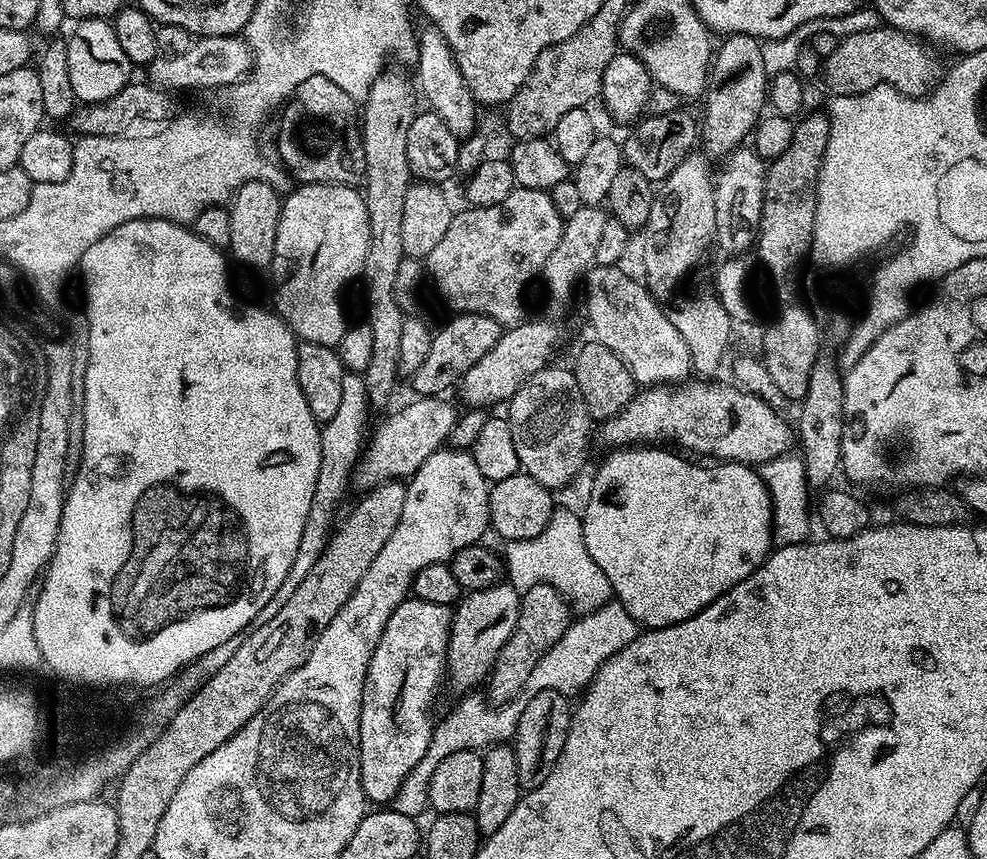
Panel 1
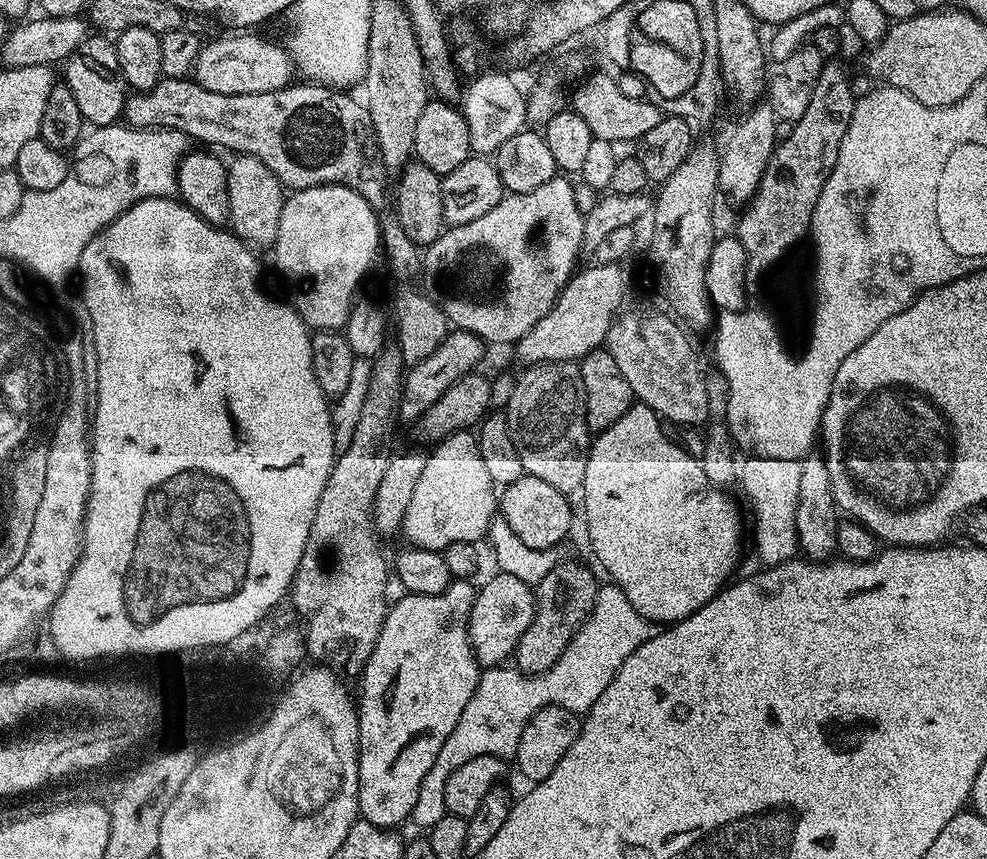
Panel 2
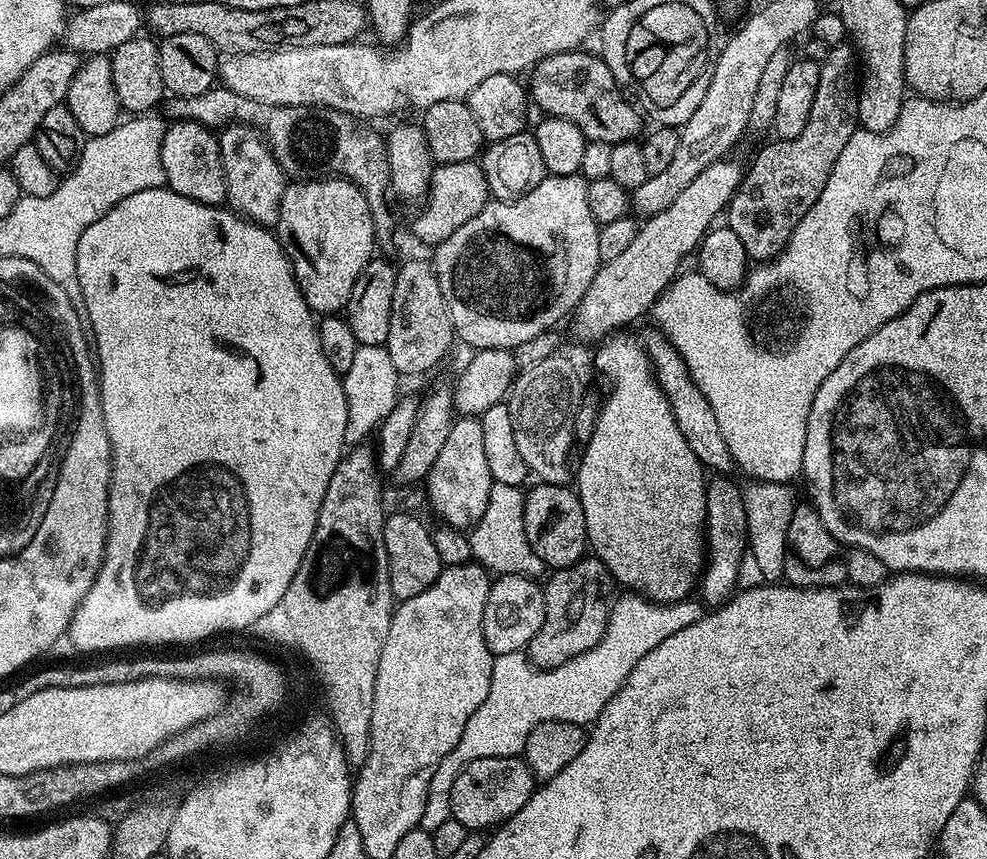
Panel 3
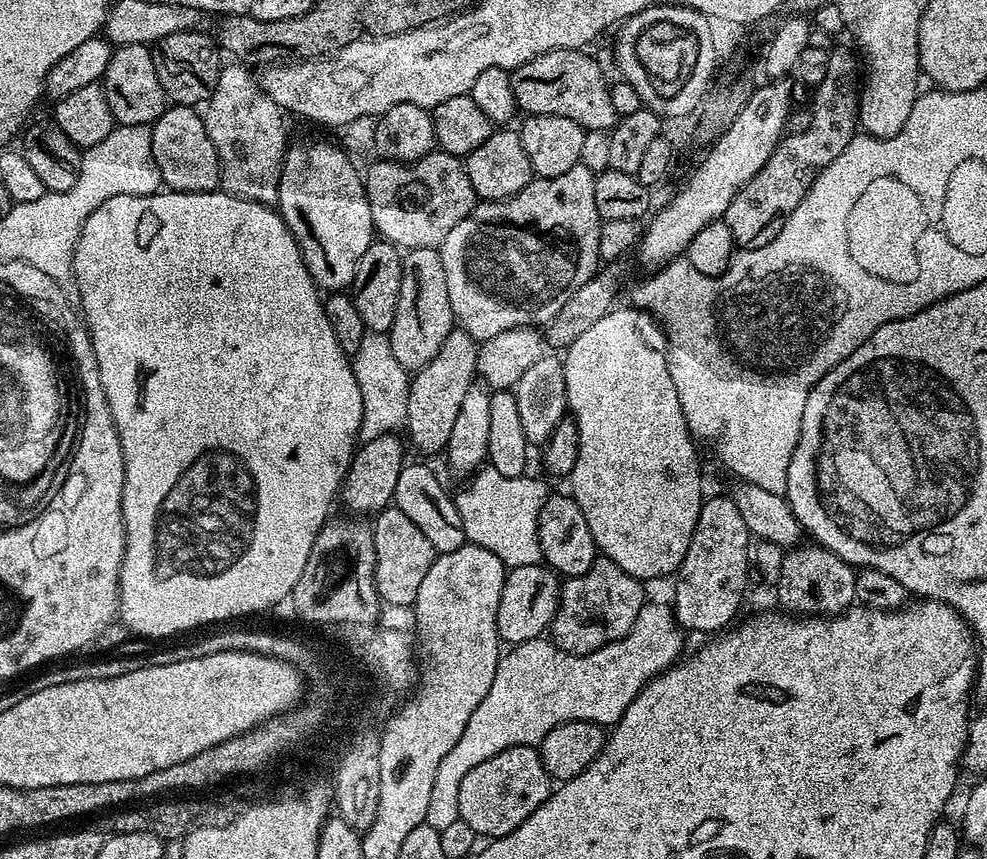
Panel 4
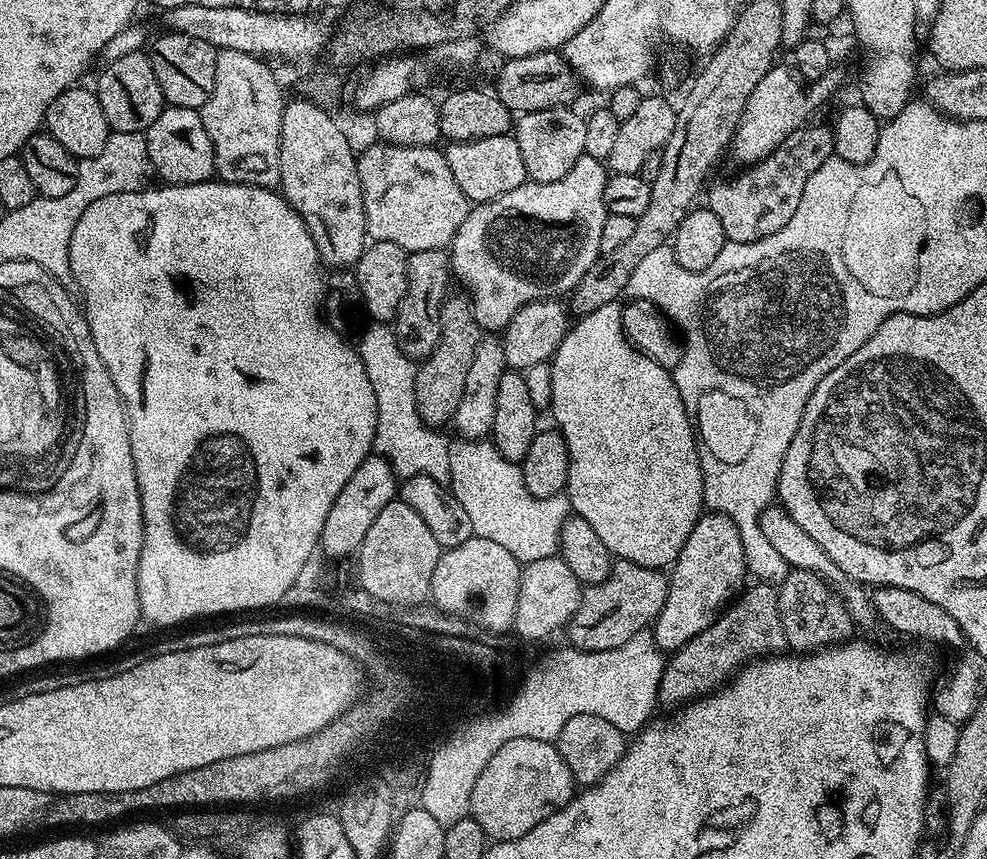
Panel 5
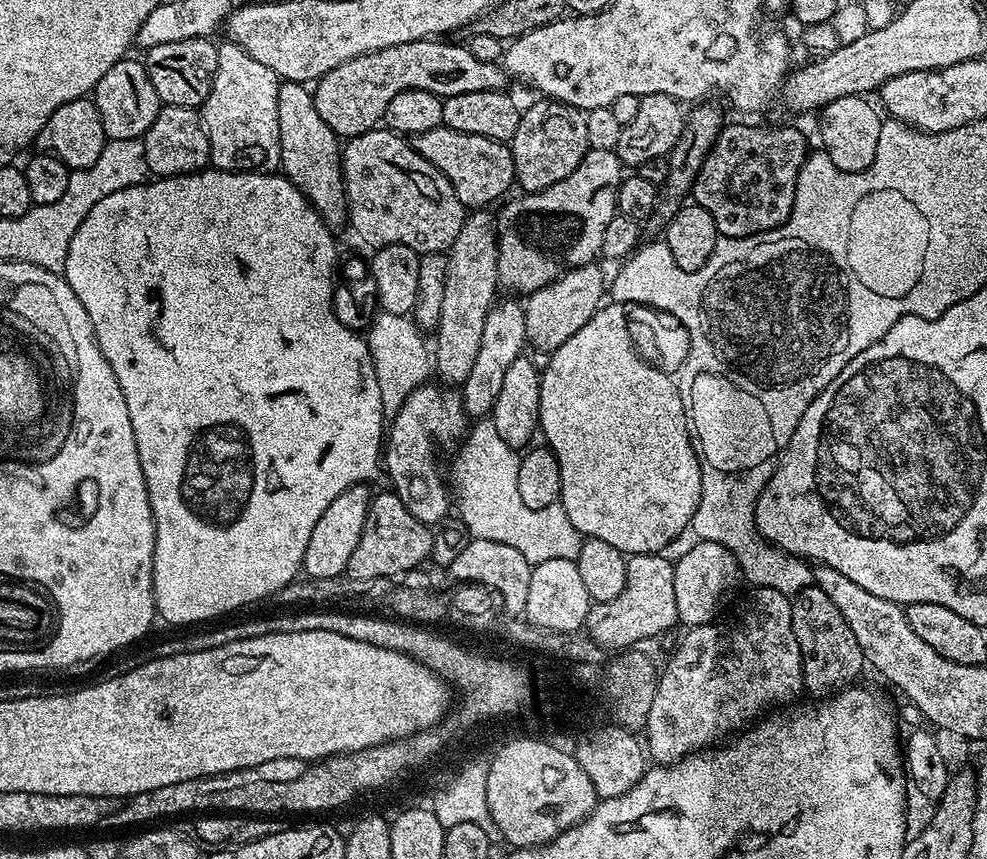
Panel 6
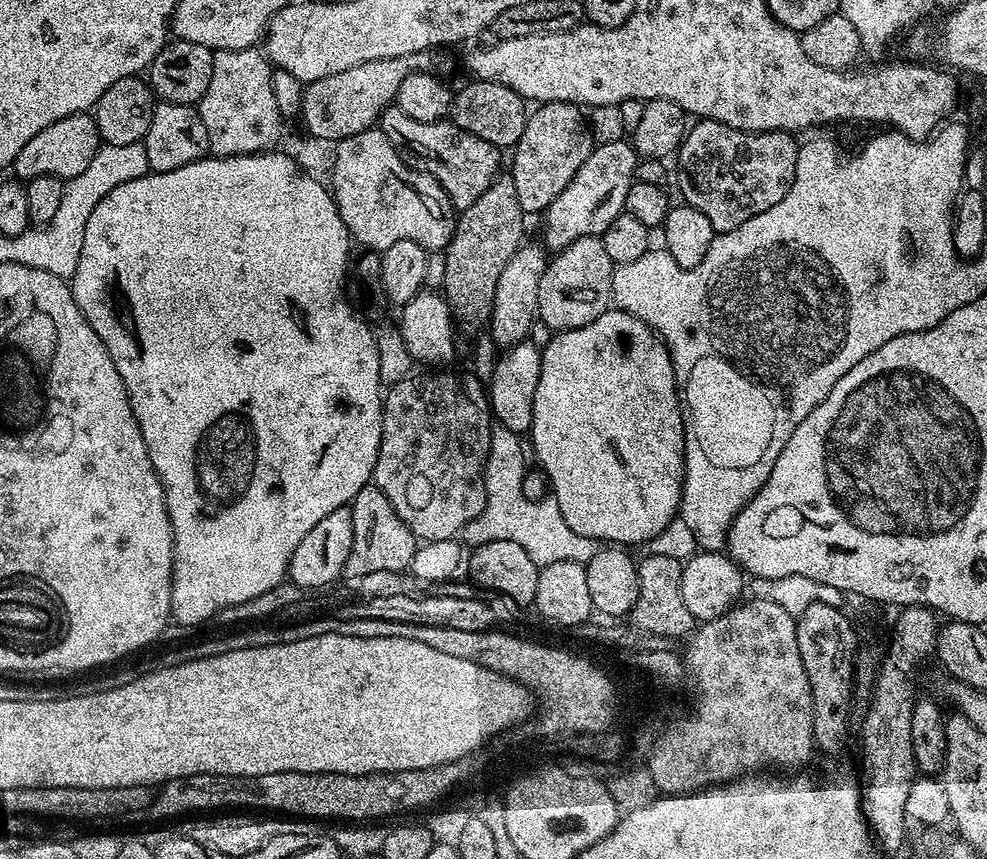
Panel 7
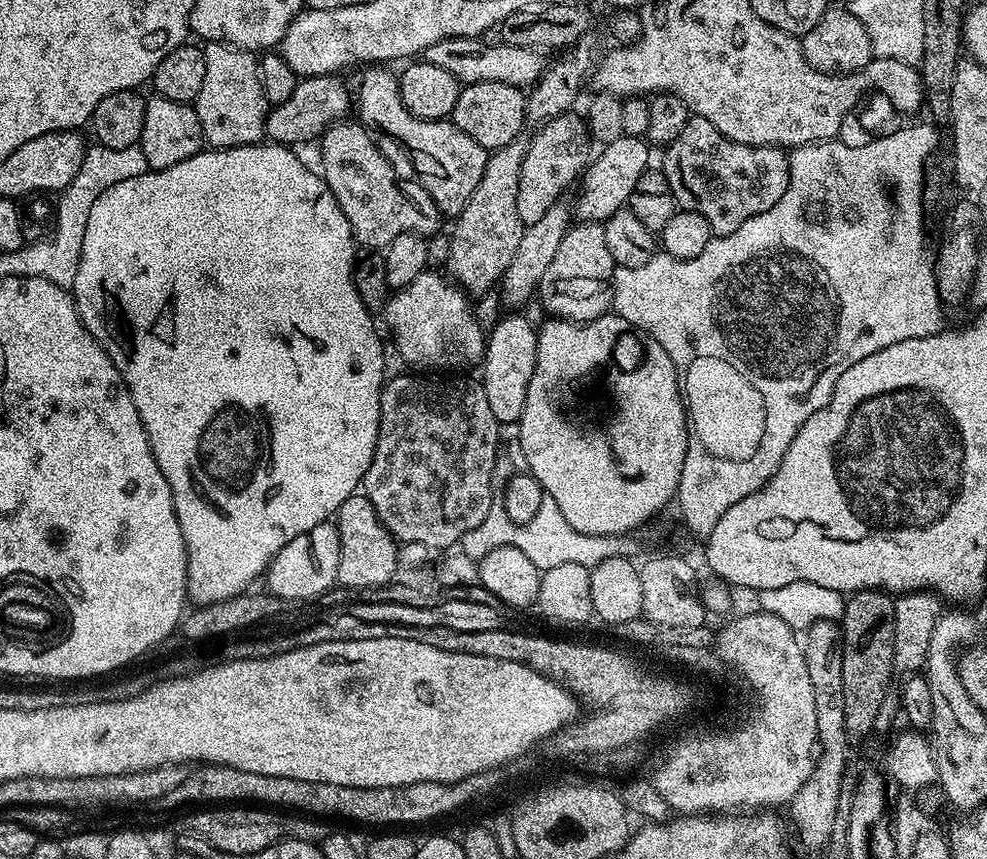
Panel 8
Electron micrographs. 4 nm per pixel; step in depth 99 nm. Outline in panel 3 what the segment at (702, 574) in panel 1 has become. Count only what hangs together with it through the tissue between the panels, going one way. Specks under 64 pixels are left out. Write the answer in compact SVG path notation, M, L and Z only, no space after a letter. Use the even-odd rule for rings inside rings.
M616 334L611 338L605 339L603 343L599 345L600 348L596 352L596 368L601 372L604 376L609 376L612 379L612 389L608 392L608 397L605 398L604 404L602 400L602 407L596 413L596 429L594 430L594 434L590 439L583 445L584 448L584 457L580 460L580 469L575 469L574 472L574 482L576 480L576 484L574 483L575 491L578 493L580 501L582 502L582 514L586 518L586 530L588 531L588 542L593 552L595 559L601 560L602 563L608 568L609 574L612 576L613 581L617 585L625 584L625 589L631 590L633 593L637 593L643 597L647 597L651 601L655 601L658 604L678 604L689 599L688 595L691 594L692 590L697 587L698 581L701 578L701 572L704 571L705 559L706 559L706 551L705 551L705 529L704 529L704 521L707 518L706 512L706 504L707 504L707 490L705 488L706 485L706 469L703 464L700 463L700 460L695 456L694 453L690 450L690 445L687 444L686 438L682 438L682 430L678 430L678 422L674 418L674 414L672 413L672 407L670 406L670 402L668 401L668 396L664 391L660 388L660 384L656 381L655 375L652 370L652 361L648 359L648 353L646 351L645 345L643 343L640 344L635 340L632 336L624 336L628 334Z

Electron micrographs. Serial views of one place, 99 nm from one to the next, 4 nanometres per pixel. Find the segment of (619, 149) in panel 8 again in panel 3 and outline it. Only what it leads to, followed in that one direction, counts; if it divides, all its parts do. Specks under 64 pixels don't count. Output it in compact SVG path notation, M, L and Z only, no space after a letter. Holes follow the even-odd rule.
M577 174L574 176L545 176L534 190L524 192L521 196L515 198L496 198L483 208L466 226L458 226L450 238L446 238L441 244L435 245L436 260L434 267L441 286L442 297L445 298L446 306L449 308L450 318L452 319L453 330L458 337L459 343L469 344L469 349L479 350L482 348L506 348L514 350L522 346L522 342L527 342L529 338L534 338L534 334L544 334L545 332L555 329L556 323L564 315L571 313L579 304L582 294L590 286L594 274L600 269L602 263L598 254L598 234L600 225L597 224L594 214L590 214L590 202L588 201L588 181L583 176Z

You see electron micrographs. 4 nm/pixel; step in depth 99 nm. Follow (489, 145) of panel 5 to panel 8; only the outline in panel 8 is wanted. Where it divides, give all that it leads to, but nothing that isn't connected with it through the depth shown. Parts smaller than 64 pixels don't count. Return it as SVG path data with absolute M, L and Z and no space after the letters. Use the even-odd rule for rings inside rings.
M368 66L360 76L360 85L354 88L354 112L357 112L359 123L369 129L381 128L388 136L393 136L408 151L412 159L412 168L420 185L430 194L445 217L455 218L470 202L470 194L478 187L482 170L486 170L489 149L478 146L470 134L462 134L451 119L423 120L410 114L402 106L400 81L391 76L384 66Z

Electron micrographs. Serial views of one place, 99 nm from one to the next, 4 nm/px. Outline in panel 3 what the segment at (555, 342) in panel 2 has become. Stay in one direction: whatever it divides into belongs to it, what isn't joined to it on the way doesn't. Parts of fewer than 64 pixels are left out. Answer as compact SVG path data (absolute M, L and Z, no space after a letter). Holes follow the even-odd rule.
M725 158L706 166L706 170L702 170L702 174L698 174L698 178L694 178L694 182L690 182L690 186L686 186L686 190L682 190L682 194L678 194L678 198L674 198L674 202L670 202L670 206L666 206L666 210L647 217L641 223L638 238L634 238L633 244L619 258L613 258L611 262L601 263L600 269L596 271L586 290L586 294L582 294L579 304L574 309L578 339L603 341L605 338L627 329L624 327L634 323L643 312L644 315L651 313L656 299L667 290L668 285L676 279L681 271L680 263L688 255L691 257L697 251L700 241L707 235L709 229L717 223L716 215L719 212L721 215L727 209L729 200L738 190L740 182L744 178L745 169L742 164L740 168L739 162L732 159Z

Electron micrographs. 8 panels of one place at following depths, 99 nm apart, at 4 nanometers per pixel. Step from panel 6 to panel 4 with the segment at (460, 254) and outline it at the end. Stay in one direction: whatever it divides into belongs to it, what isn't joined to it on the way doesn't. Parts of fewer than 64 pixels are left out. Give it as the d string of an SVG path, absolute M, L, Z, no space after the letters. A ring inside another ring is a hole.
M456 326L453 328L452 332L448 333L445 338L445 342L443 342L441 349L434 355L434 358L430 359L428 365L421 370L417 371L415 375L411 377L411 384L409 386L409 398L407 399L407 407L406 407L406 433L408 432L407 439L410 441L412 439L412 444L416 448L421 448L422 451L425 452L426 455L432 456L435 452L443 453L445 449L448 447L448 443L450 442L450 433L454 431L454 422L458 419L458 410L462 410L462 401L466 398L466 390L470 387L473 387L474 381L477 379L476 375L476 354L478 351L478 342L477 340L470 335L470 333L464 331L463 328Z

